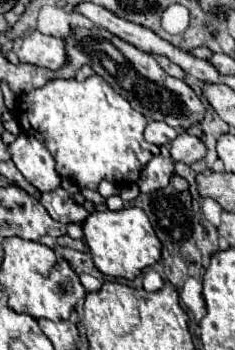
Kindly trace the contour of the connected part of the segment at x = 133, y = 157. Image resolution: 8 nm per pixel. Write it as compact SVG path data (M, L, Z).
M99 75L85 81L47 81L43 87L21 97L17 117L27 117L27 127L53 155L55 171L61 177L73 177L79 187L97 189L103 179L121 187L135 183L149 159L159 155L159 147L143 139L147 119Z

